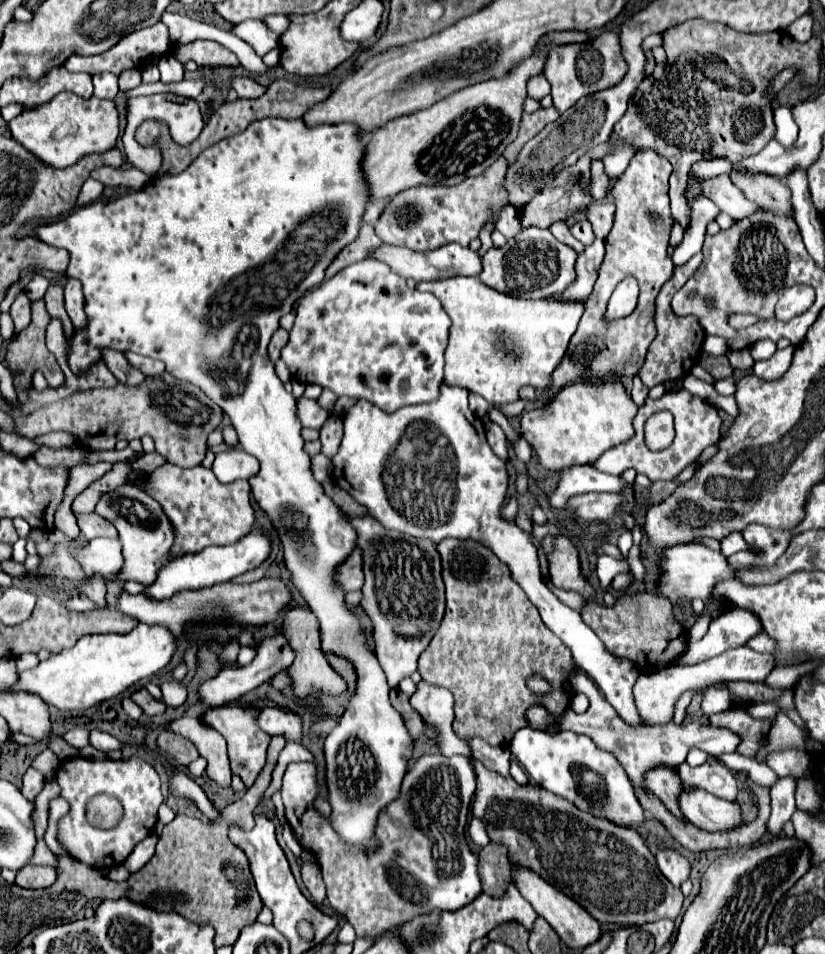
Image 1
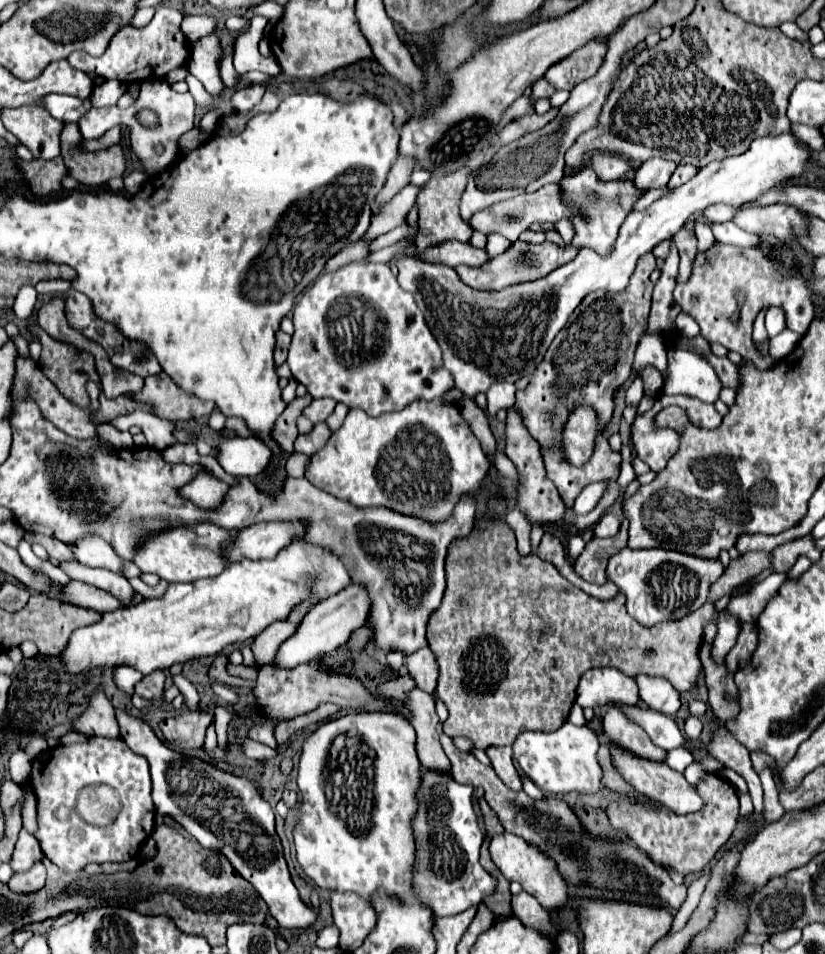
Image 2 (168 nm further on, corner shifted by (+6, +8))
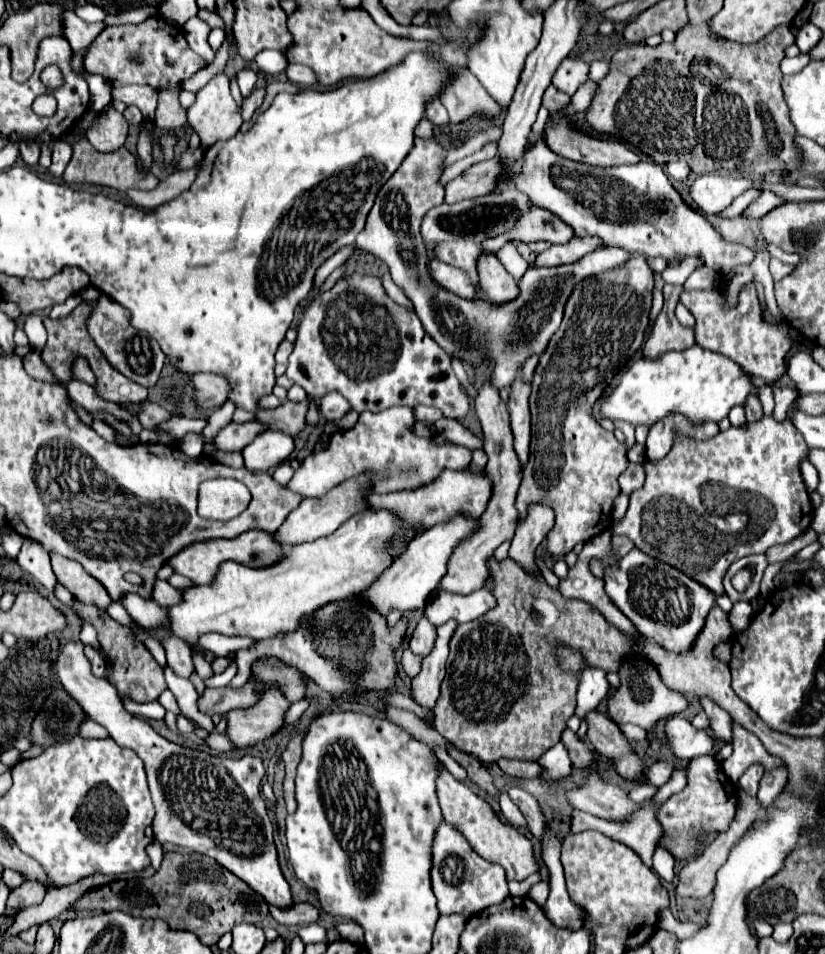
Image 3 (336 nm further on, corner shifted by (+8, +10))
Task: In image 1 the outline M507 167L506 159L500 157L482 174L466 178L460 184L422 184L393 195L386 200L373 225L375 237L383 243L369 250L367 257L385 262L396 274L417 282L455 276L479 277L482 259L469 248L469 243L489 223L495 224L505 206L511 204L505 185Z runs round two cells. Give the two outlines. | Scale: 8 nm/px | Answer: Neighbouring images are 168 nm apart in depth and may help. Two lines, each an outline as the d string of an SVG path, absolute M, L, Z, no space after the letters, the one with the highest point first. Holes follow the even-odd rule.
M500 157L482 174L466 178L460 184L452 186L422 184L421 186L413 186L412 188L407 188L407 190L400 191L400 193L386 200L377 222L373 225L375 237L383 243L409 248L409 250L414 251L435 250L435 248L440 248L440 246L450 243L469 247L469 243L473 238L479 237L482 229L489 223L495 224L502 211L505 210L505 206L511 204L509 192L505 185L507 167L506 159Z
M382 243L380 246L369 250L367 257L385 262L392 271L396 271L396 274L404 276L406 279L412 278L417 282L442 280L455 276L479 277L483 268L481 256L478 256L477 252L457 243L450 243L435 248L435 250L425 251L414 251L409 250L409 248Z

